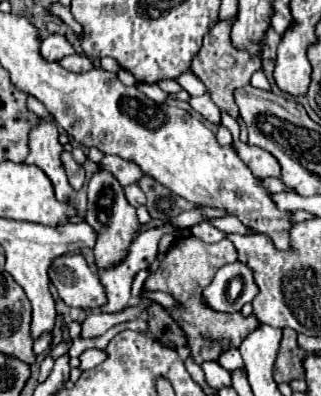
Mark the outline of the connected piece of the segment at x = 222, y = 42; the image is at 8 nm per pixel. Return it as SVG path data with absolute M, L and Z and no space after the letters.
M231 17L231 19L221 19L217 21L217 25L205 35L203 39L203 47L201 51L197 53L195 61L193 61L193 71L195 75L203 81L203 85L207 85L207 95L213 99L213 103L229 113L233 119L239 119L239 109L235 105L235 99L233 99L233 93L239 89L239 87L245 87L249 85L251 81L251 75L255 71L261 71L263 69L263 63L261 63L261 57L259 55L249 55L245 49L237 49L233 43L231 43L231 27L235 23L237 17Z

